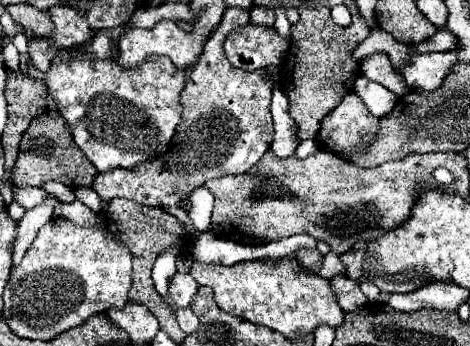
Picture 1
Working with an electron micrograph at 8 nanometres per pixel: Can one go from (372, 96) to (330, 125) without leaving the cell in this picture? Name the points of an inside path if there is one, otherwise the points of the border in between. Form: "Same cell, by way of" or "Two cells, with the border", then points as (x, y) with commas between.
Two cells, with the border (354, 91), (363, 99), (363, 102), (365, 102), (365, 106), (367, 106), (369, 112), (372, 112), (375, 116), (381, 118)

